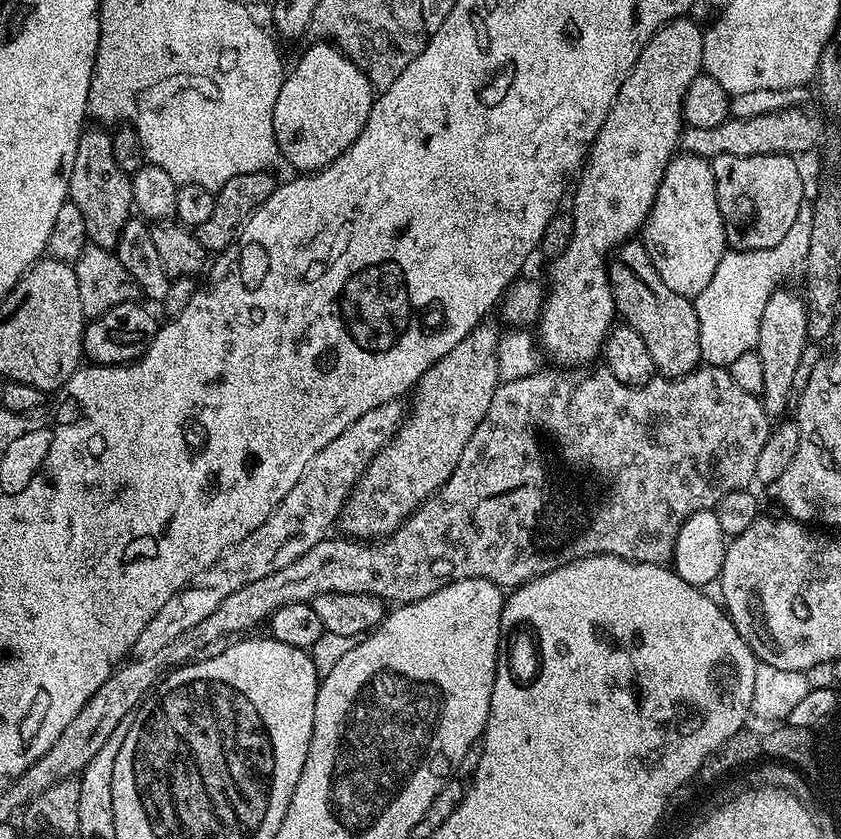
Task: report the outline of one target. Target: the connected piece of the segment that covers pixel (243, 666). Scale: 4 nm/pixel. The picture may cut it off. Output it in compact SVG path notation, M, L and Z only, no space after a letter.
M248 638L235 641L236 648L219 649L220 680L236 684L240 692L248 692L248 696L260 704L260 716L264 716L268 728L272 728L272 744L276 744L276 740L300 740L300 712L314 716L314 702L320 689L321 679L311 655L302 648L285 648L282 642L271 638L244 639Z

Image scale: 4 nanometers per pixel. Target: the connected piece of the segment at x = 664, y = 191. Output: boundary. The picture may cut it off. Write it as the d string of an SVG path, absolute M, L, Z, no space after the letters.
M677 154L666 166L662 182L658 186L652 215L648 217L650 226L670 226L678 240L678 258L682 266L682 280L676 282L674 294L695 298L706 290L718 262L722 262L726 251L724 219L718 206L716 183L711 163L700 156Z

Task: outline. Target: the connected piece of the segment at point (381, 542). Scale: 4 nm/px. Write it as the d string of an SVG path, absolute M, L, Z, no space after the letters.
M607 366L593 367L584 370L579 376L579 371L541 370L530 374L526 378L505 380L496 385L494 398L490 398L490 410L486 410L486 418L474 430L470 442L462 450L462 458L454 466L450 478L444 485L428 497L391 536L377 539L375 542L365 542L359 538L343 538L332 540L325 538L319 540L302 558L290 562L290 566L282 566L282 570L274 570L266 578L258 578L242 590L234 590L230 598L222 598L221 604L215 608L214 614L209 614L198 622L198 626L190 626L190 630L182 630L178 638L174 638L176 648L180 648L182 661L193 659L195 652L203 653L207 644L219 645L223 636L235 637L244 634L247 628L255 624L263 625L282 606L310 602L318 594L341 592L342 594L370 594L393 605L413 604L415 600L426 598L434 594L442 586L452 584L455 580L488 580L491 584L499 584L501 589L515 590L521 584L528 584L535 576L544 576L548 572L558 570L575 560L581 560L593 554L601 556L610 554L620 556L623 560L637 560L640 564L667 565L676 548L676 539L680 528L696 512L706 512L715 509L721 498L731 492L747 489L756 479L758 466L758 453L762 446L766 446L766 438L770 431L770 417L764 408L764 401L760 396L746 394L746 390L739 388L734 383L734 378L728 373L727 368L713 368L701 366L684 376L669 378L659 374L653 375L651 380L639 384L636 388L629 384L618 382Z

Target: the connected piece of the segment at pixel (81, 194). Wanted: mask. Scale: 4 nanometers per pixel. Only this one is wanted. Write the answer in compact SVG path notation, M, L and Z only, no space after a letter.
M99 127L91 128L80 134L78 150L74 154L74 166L68 179L68 199L74 202L74 206L78 206L78 210L82 210L89 241L112 250L122 234L122 226L134 212L132 181L129 173L124 172L118 162L114 162L111 135Z

